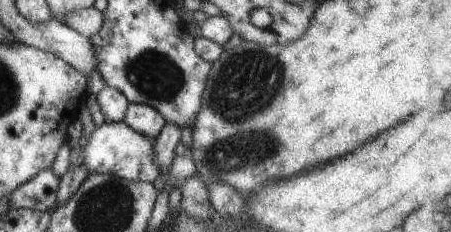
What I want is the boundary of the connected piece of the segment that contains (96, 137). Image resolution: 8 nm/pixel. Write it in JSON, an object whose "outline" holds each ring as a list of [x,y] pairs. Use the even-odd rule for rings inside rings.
{"outline":[[[123,120],[106,122],[96,127],[83,144],[82,159],[90,173],[109,173],[125,180],[148,183],[153,183],[160,176],[159,168],[155,164],[155,138],[135,132]]]}

